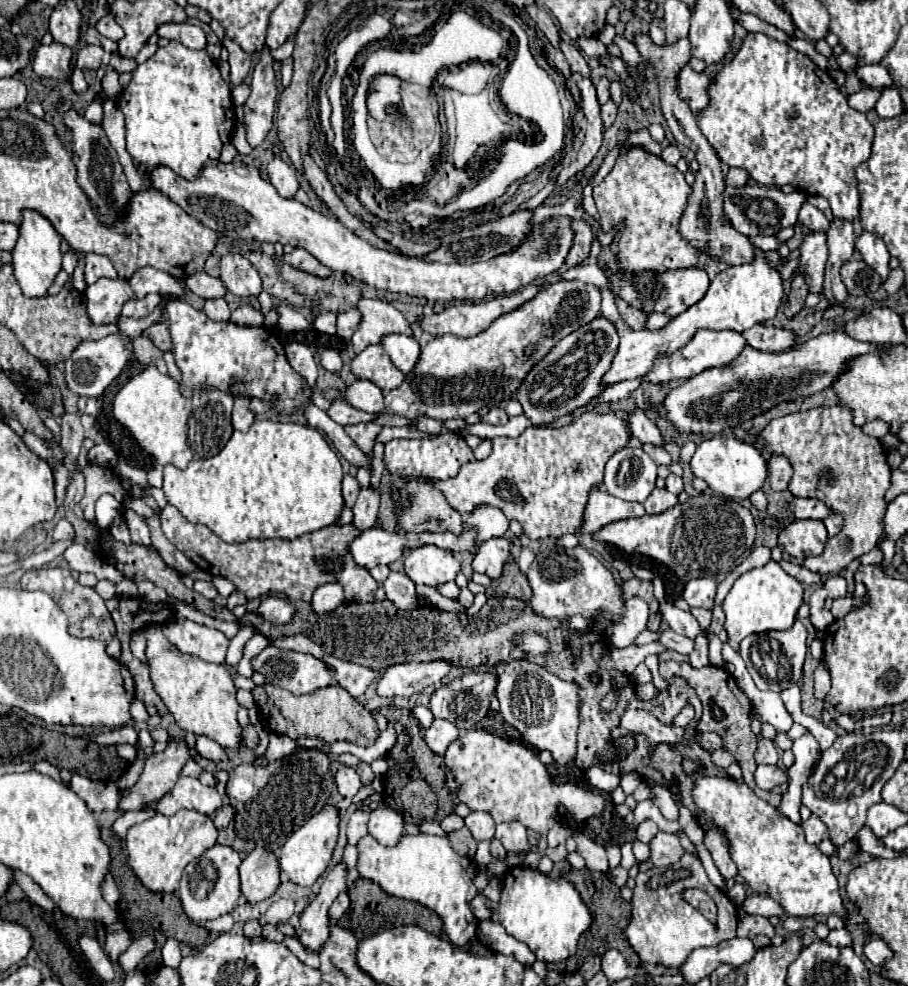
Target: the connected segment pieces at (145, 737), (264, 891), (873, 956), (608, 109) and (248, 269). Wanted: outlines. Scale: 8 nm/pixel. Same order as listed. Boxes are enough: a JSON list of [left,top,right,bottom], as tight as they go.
[[138,729,152,755],[240,847,280,905],[864,937,892,965],[602,99,618,127],[220,253,262,299]]

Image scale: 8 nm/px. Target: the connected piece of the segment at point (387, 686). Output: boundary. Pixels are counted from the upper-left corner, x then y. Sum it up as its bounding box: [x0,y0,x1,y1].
[376,661,450,697]

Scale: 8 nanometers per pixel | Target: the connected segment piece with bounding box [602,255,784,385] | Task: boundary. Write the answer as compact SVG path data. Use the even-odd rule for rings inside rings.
M754 257L754 261L744 263L740 267L728 267L722 273L716 275L716 279L710 283L708 293L704 295L702 301L674 317L666 327L658 331L630 331L626 323L622 323L622 315L618 315L618 307L614 303L614 297L608 287L602 289L602 317L614 323L618 335L620 335L620 349L602 377L604 385L614 385L624 379L636 379L646 375L652 369L652 361L656 355L666 353L670 355L672 351L684 347L698 329L730 329L730 331L746 331L754 327L756 323L764 323L772 319L782 303L784 297L784 287L782 287L782 277L780 271L774 269L766 257Z

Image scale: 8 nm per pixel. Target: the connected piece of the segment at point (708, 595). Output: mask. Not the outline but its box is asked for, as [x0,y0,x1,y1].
[684,577,716,609]

